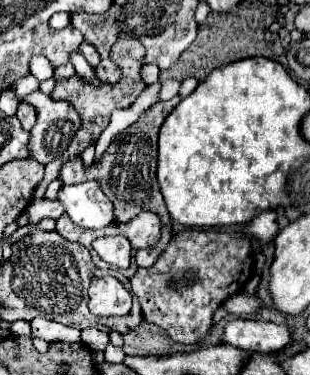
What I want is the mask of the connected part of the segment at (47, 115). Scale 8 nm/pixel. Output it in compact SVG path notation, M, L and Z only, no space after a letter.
M41 91L29 93L25 101L37 109L37 123L29 131L29 155L45 165L67 151L81 119L67 101L53 101Z

